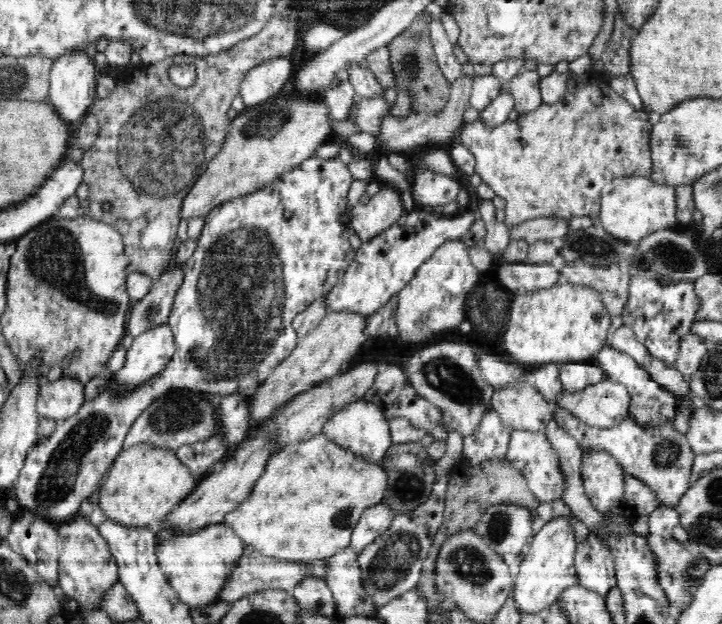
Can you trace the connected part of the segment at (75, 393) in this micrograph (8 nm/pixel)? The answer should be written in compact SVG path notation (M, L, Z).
M62 376L56 382L44 384L36 400L37 412L56 422L70 419L77 414L84 404L85 386L76 378Z

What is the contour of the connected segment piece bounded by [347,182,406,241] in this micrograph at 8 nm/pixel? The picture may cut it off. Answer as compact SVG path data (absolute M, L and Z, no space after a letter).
M380 183L380 191L365 205L356 204L347 213L347 223L362 241L390 228L406 211L400 195L390 184Z

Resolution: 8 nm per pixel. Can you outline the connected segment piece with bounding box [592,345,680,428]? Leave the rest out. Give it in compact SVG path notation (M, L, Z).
M604 346L600 352L594 356L592 363L598 365L604 372L605 378L614 383L622 384L630 395L629 416L641 426L662 426L670 424L674 426L676 414L678 414L678 401L676 396L668 391L664 391L640 365L628 354L616 350L610 346Z

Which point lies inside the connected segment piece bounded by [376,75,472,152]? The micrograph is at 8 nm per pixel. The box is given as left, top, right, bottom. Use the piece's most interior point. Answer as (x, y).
(415, 129)

